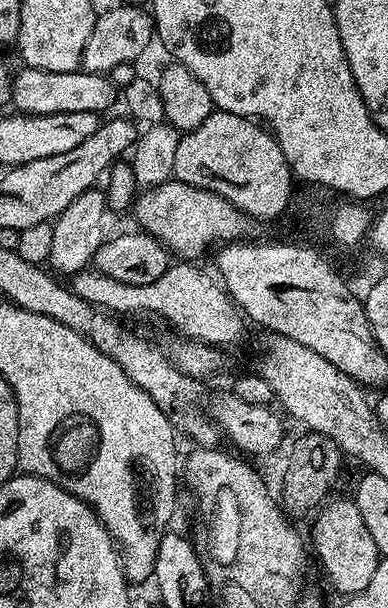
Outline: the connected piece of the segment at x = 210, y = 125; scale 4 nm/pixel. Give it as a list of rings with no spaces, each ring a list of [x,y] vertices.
[[[215,110],[211,116],[204,118],[204,122],[200,122],[200,126],[196,126],[196,130],[179,135],[173,179],[193,188],[216,193],[255,221],[274,220],[292,204],[292,173],[284,158],[284,150],[280,150],[278,141],[274,139],[273,131],[267,130],[249,116],[237,116],[231,112]]]

